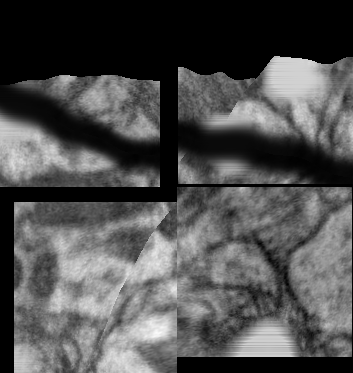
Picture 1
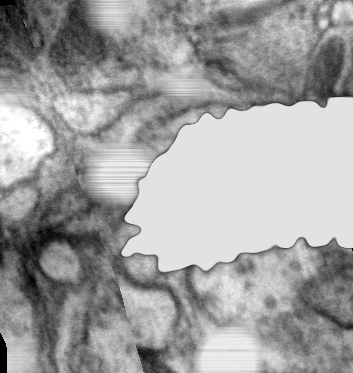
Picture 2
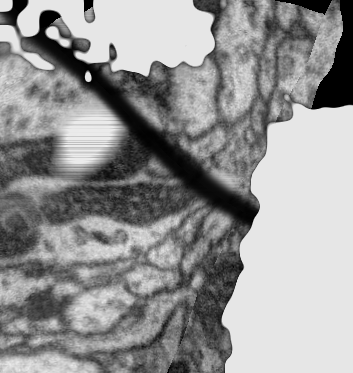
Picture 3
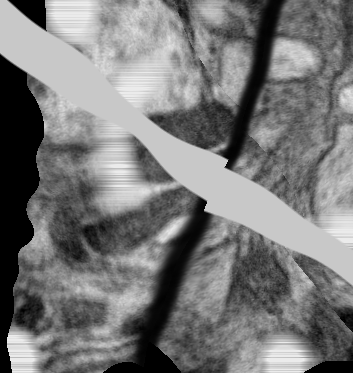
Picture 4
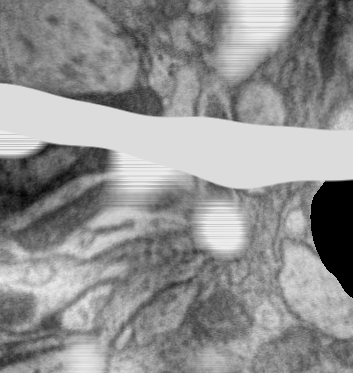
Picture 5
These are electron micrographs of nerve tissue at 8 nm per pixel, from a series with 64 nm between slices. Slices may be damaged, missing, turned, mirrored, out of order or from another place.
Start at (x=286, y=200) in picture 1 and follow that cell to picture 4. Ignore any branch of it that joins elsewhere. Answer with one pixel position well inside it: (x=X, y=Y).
(x=249, y=172)

